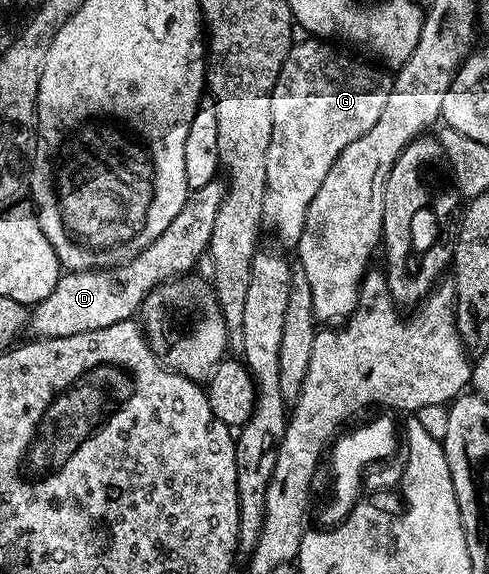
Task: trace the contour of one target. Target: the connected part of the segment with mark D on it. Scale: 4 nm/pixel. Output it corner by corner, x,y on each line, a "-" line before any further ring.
215,179
211,183
207,183
207,187
192,190
189,198
183,203
183,211
179,211
179,215
175,215
175,219
171,219
171,227
167,227
167,231
163,231
163,235
159,235
159,239
155,239
155,243
148,245
142,253
134,253
126,263
118,264
117,273
102,271
100,268
84,269
78,273
62,272
55,291
51,291
51,295
47,295
47,299
43,299
38,305
32,306
27,322
28,328
30,330
33,328
32,336
40,339
83,335
83,331
99,331
99,327
111,327
111,323
136,318
148,293
170,279
176,279
196,270
193,268
196,267
197,260
200,257
202,260
206,256
211,243
211,233
215,231
215,217
219,215
219,207
225,198
226,188
224,180

